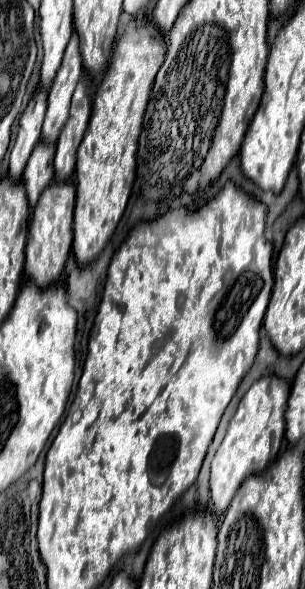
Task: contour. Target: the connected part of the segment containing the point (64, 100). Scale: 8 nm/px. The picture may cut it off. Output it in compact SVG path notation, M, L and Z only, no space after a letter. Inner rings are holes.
M73 33L65 59L57 71L57 77L53 81L53 87L49 89L49 109L45 115L43 123L43 141L55 145L61 133L61 127L65 125L65 119L69 117L69 105L71 105L71 95L75 91L75 85L83 73L81 65L81 53L79 53L79 39Z

